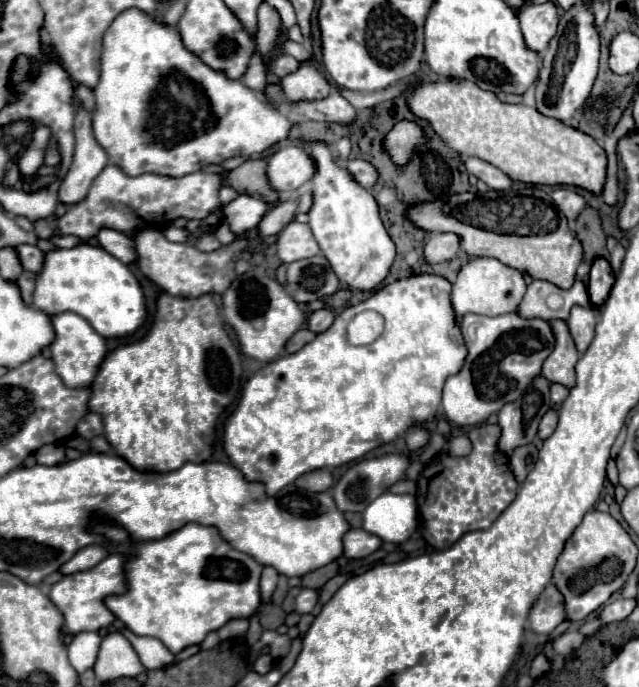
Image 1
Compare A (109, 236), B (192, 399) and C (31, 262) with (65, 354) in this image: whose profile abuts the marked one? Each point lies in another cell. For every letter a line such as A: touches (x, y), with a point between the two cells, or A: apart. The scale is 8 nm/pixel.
A: apart
B: touches (98, 368)
C: apart

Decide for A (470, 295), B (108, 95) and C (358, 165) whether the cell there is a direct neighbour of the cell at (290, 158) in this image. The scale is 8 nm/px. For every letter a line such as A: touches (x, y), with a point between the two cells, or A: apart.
A: apart
B: touches (281, 146)
C: apart

